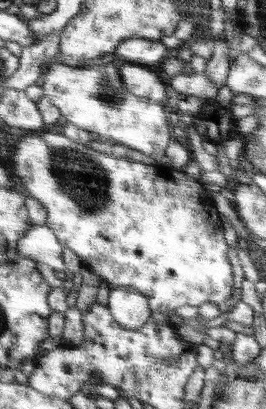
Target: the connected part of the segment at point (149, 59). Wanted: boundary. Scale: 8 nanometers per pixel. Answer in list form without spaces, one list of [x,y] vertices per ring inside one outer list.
[[[126,38],[112,53],[126,62],[156,68],[171,51],[160,39]]]

